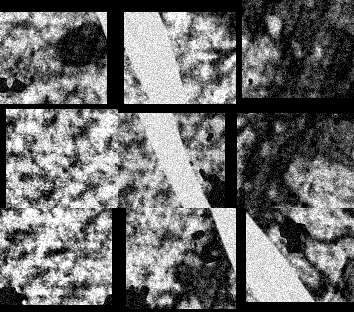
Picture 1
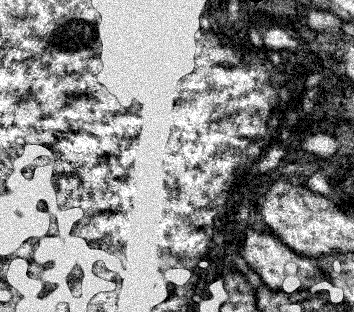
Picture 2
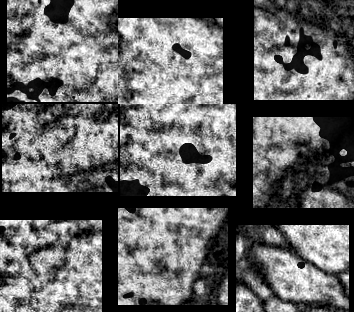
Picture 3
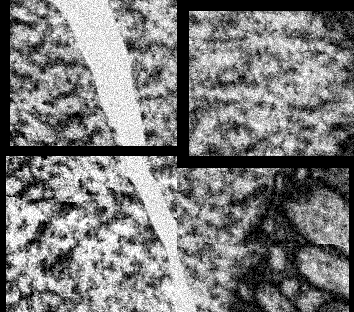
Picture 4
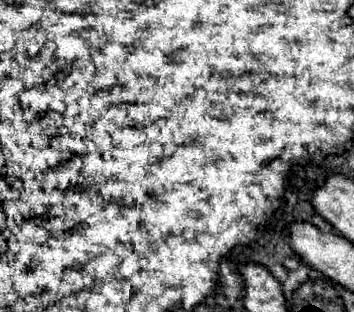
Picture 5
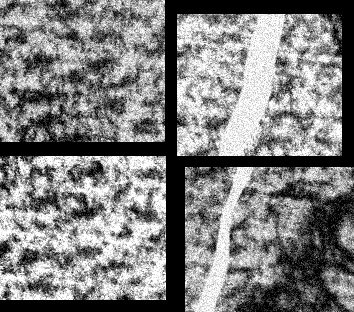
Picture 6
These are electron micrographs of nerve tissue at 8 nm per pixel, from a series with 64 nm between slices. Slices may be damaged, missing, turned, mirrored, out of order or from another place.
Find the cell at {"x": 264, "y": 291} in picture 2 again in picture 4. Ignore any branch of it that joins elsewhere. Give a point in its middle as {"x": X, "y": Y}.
{"x": 309, "y": 305}

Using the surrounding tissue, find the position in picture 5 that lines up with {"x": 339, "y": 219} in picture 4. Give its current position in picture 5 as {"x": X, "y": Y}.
{"x": 344, "y": 195}

